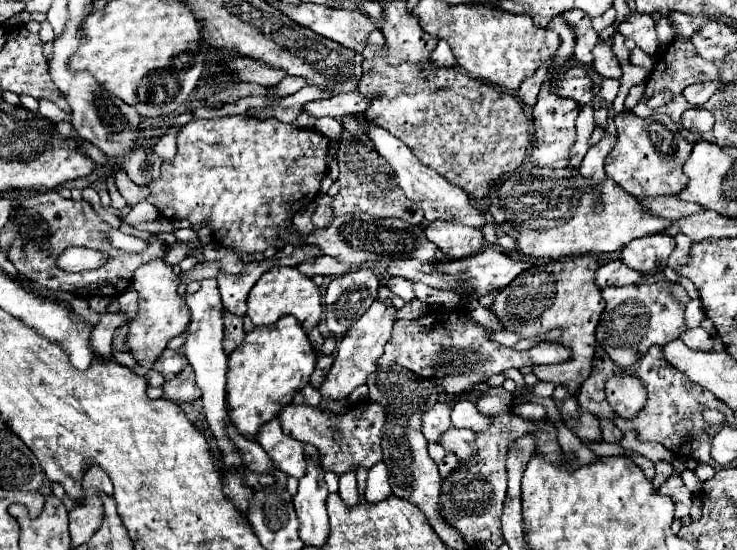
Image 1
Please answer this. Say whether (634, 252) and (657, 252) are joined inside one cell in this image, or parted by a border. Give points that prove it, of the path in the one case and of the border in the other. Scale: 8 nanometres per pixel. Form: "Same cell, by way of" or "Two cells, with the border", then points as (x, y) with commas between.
Same cell, by way of (652, 241), (661, 248)

